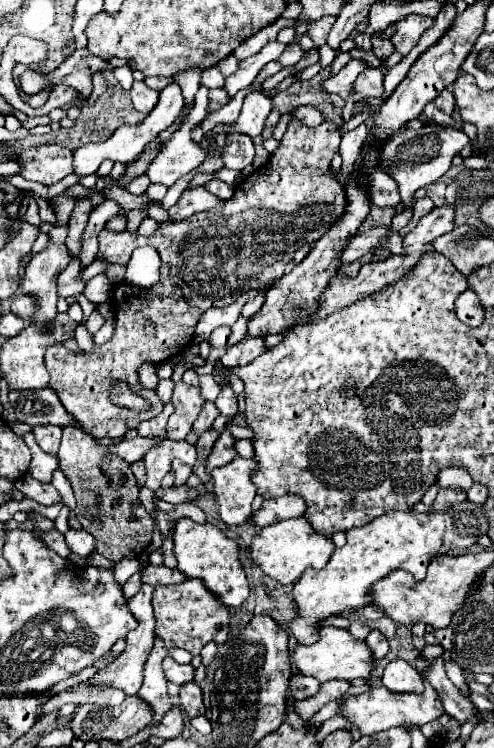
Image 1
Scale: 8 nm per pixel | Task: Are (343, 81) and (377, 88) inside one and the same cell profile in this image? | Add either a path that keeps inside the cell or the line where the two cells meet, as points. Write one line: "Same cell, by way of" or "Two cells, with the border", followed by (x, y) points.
Two cells, with the border (358, 98), (354, 94), (352, 84), (360, 75), (360, 72), (367, 67)

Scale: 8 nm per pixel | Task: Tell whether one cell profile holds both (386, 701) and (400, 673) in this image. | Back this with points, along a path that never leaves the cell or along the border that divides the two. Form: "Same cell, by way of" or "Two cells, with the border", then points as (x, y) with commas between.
Two cells, with the border (382, 685), (384, 685), (384, 688), (387, 688), (390, 692), (393, 693), (422, 694), (425, 688), (424, 681)

